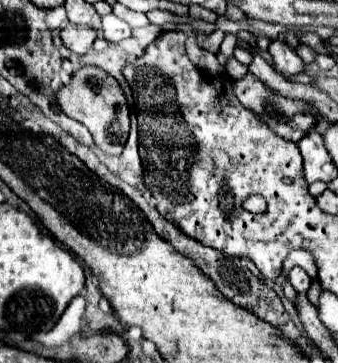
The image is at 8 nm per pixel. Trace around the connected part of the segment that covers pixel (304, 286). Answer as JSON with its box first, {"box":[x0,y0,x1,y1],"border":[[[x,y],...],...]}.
{"box":[289,267,311,293],"border":[[[293,267],[289,271],[289,281],[295,287],[297,293],[307,293],[311,287],[311,277],[301,269],[301,267]]]}

